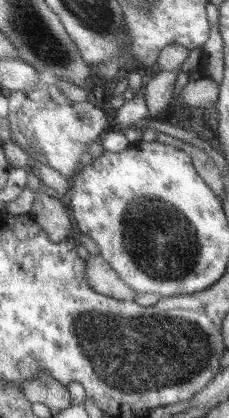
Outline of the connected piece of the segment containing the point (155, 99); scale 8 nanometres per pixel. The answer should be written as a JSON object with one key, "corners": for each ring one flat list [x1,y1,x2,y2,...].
{"corners":[[160,71,143,89,142,95,146,97,147,107,150,109,151,119,162,118,166,108,170,104,170,99,177,91,178,72]]}

